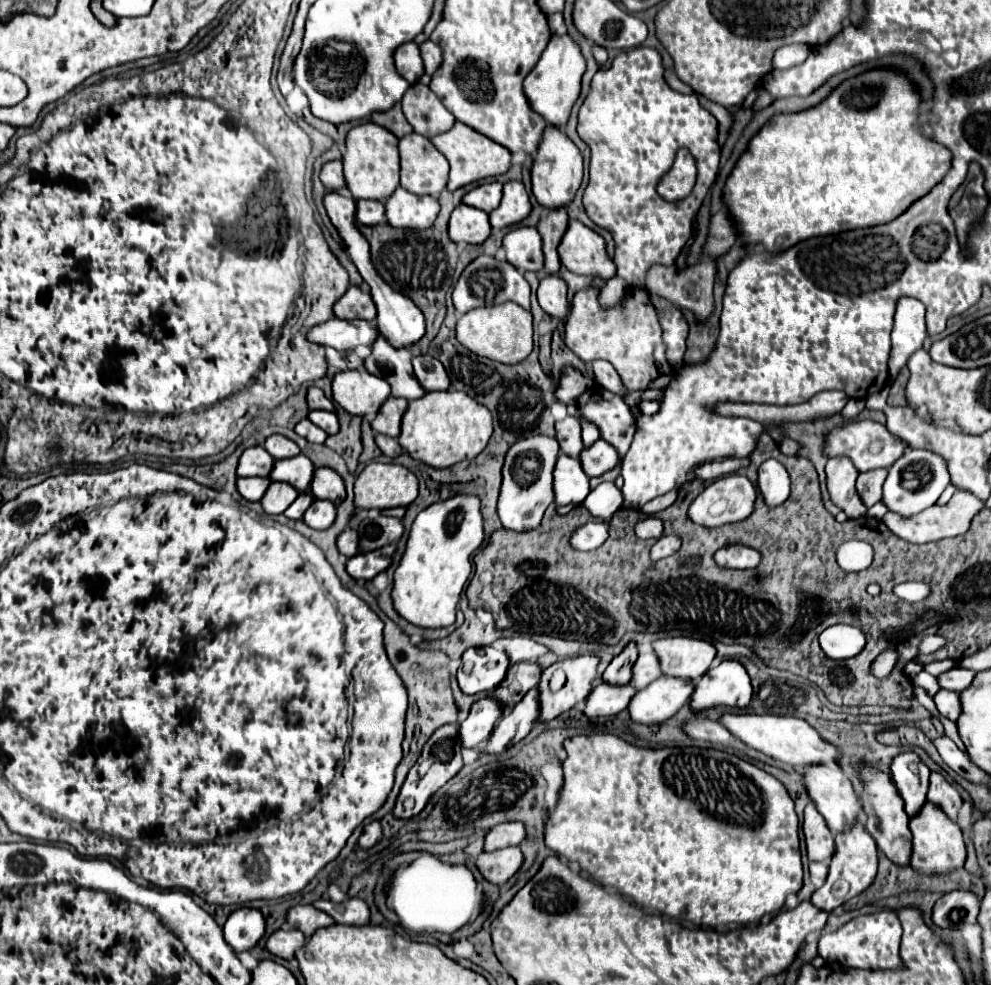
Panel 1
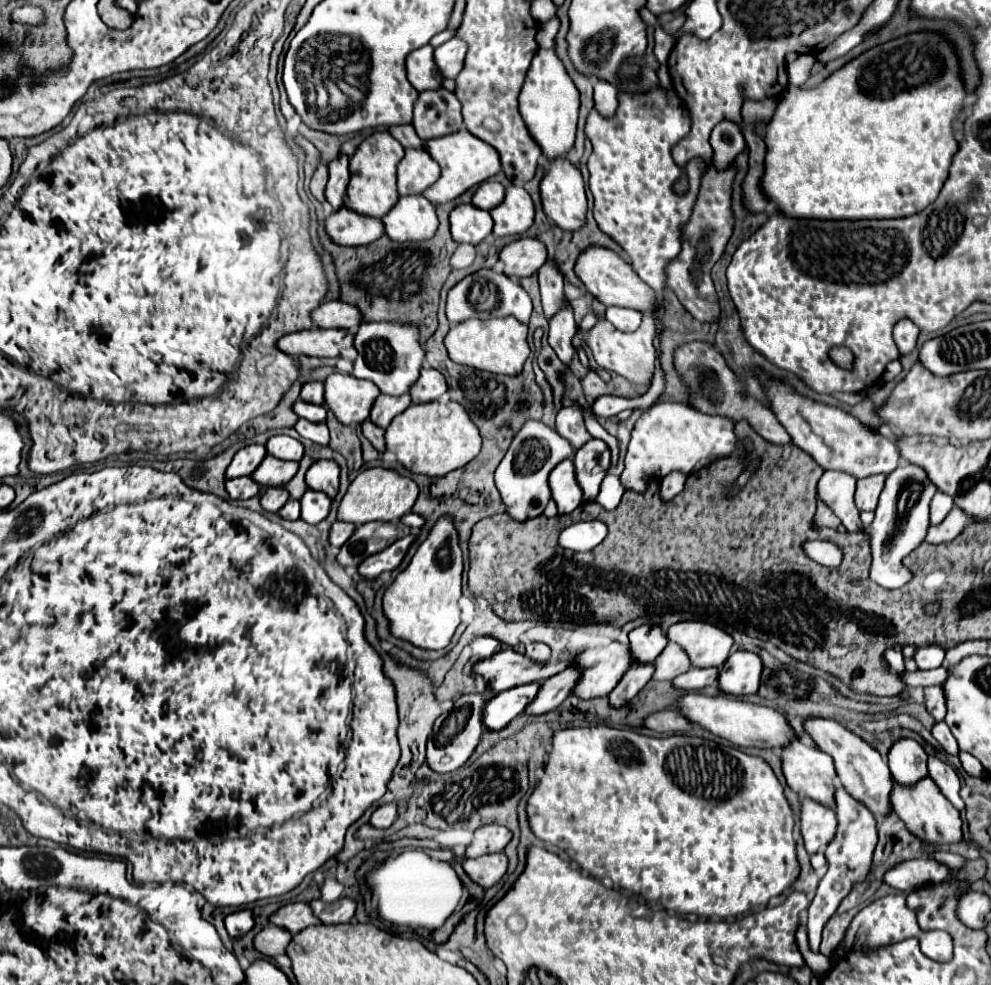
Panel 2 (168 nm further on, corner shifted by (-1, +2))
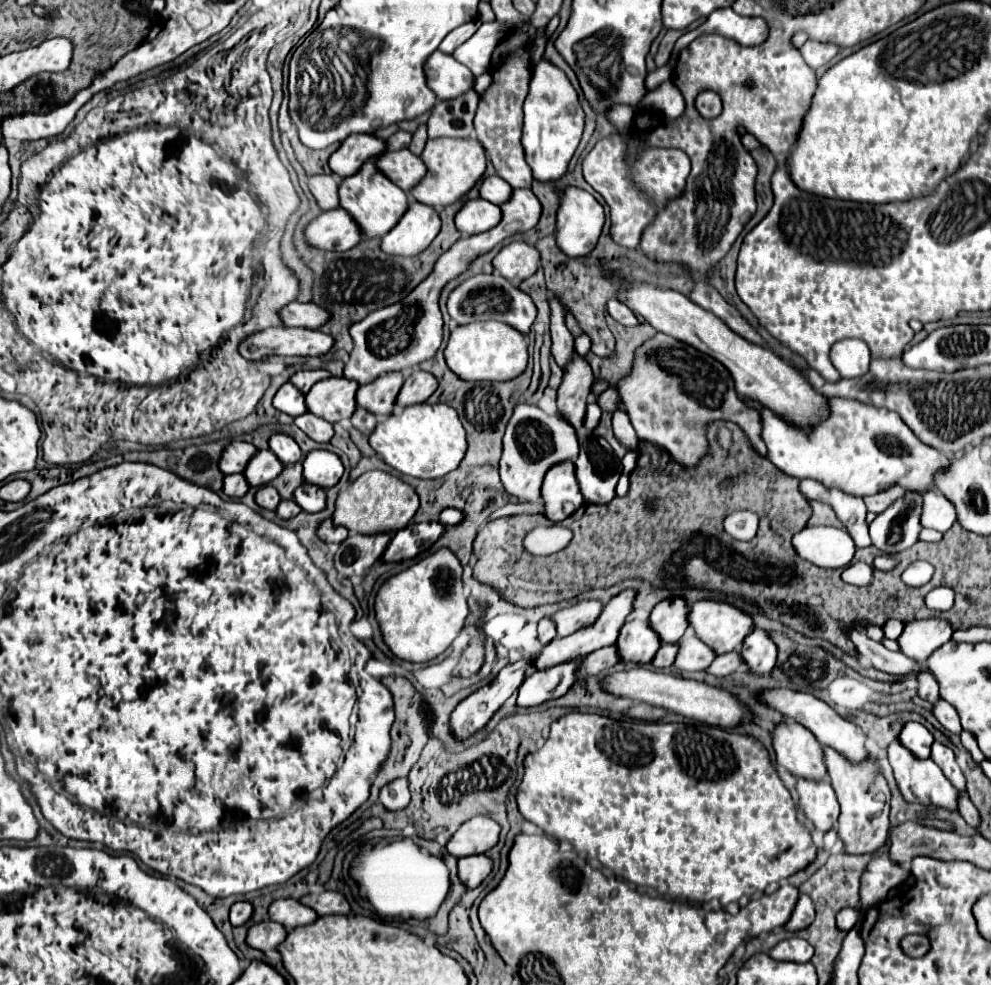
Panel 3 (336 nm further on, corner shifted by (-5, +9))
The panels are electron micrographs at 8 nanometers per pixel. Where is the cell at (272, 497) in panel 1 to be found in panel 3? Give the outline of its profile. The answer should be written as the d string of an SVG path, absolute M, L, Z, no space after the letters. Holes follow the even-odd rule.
M261 486L255 494L255 500L261 508L267 508L267 510L275 510L277 504L281 502L281 496L277 494L277 490L273 486Z

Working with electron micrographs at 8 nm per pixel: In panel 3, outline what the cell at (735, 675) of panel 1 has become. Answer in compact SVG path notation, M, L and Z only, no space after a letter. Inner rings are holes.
M753 630L743 642L741 658L751 674L763 676L773 670L777 660L777 648L763 630Z

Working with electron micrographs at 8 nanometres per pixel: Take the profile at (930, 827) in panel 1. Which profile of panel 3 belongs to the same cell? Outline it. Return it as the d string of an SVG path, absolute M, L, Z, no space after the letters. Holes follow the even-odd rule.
M895 740L889 744L889 764L893 768L893 776L897 780L899 792L905 798L905 802L923 804L923 806L937 806L937 808L945 808L951 812L955 812L959 808L959 792L943 776L941 768L937 768L931 758L927 758L927 760L915 758L913 754L909 754L907 748L903 748L899 744L899 740Z

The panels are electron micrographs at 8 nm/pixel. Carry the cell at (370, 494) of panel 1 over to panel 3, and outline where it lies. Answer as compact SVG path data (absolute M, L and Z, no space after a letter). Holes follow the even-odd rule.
M373 470L361 474L349 488L339 492L333 522L345 526L349 532L359 534L379 534L379 532L397 532L409 524L413 514L419 508L419 496L407 482L399 480L397 476Z

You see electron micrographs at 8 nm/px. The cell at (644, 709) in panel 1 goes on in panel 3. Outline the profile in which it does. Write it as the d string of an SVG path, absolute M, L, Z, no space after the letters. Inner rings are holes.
M739 652L721 654L721 656L717 656L717 658L713 660L713 664L709 666L707 674L713 674L713 676L727 676L727 674L731 674L739 664L741 664Z

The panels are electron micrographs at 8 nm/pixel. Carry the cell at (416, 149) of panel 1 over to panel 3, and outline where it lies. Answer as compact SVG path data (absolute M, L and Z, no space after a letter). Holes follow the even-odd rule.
M411 150L387 152L381 156L377 166L403 192L413 190L413 186L417 186L415 182L419 182L427 172L425 162L421 162L421 158L417 154L413 154Z

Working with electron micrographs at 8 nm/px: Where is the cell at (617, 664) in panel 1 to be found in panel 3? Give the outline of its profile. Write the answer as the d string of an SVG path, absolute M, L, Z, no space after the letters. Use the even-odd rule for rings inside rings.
M681 598L663 600L653 608L649 624L653 626L653 630L657 630L661 642L673 644L679 642L679 638L687 630L687 612L689 608Z

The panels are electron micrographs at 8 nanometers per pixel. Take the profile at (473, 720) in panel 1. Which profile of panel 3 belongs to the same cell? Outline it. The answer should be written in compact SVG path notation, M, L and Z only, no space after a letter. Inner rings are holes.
M563 662L547 670L535 670L517 690L517 706L531 708L563 696L575 682L577 664Z

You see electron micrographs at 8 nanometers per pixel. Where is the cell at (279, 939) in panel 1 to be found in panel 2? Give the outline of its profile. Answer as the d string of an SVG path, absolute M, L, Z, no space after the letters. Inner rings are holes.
M267 925L263 931L259 931L255 935L253 947L267 957L277 957L277 955L285 953L285 947L289 945L289 941L291 941L291 935L285 929Z

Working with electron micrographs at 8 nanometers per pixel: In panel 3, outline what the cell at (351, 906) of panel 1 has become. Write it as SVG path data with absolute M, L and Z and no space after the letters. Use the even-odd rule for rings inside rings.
M323 892L323 894L307 894L301 898L301 902L309 908L313 908L319 916L327 916L327 914L349 914L351 906L347 902L347 898L341 892Z

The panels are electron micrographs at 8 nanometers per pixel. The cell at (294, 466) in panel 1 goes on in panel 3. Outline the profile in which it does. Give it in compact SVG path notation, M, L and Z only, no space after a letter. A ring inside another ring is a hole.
M259 450L245 468L245 478L251 486L265 486L283 470L283 462L271 450Z

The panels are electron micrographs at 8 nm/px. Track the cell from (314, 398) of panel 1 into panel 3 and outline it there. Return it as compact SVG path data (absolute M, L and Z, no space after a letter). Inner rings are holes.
M301 370L301 372L297 372L297 374L291 376L291 382L293 382L303 394L307 394L313 384L317 384L319 380L325 380L325 378L329 378L329 376L331 376L331 374L329 374L327 370Z

